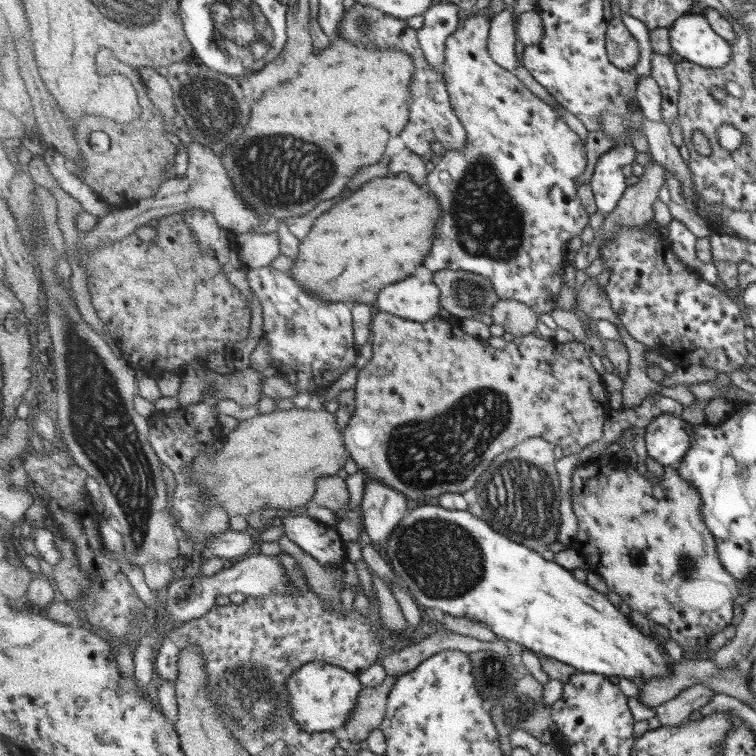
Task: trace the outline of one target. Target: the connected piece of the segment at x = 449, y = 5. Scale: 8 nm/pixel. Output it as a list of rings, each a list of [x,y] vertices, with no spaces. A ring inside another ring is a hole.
[[[451,1],[443,2],[438,6],[432,6],[426,14],[424,14],[426,23],[418,29],[419,42],[421,43],[423,52],[426,54],[427,61],[431,63],[431,67],[442,69],[446,59],[446,42],[453,36],[455,30],[459,27],[460,9],[455,7],[456,3]]]

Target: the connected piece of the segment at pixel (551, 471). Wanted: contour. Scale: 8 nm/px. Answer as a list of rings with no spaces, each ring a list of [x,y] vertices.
[[[546,438],[527,439],[499,455],[483,474],[483,478],[479,478],[479,484],[485,486],[481,492],[483,514],[480,518],[486,519],[507,538],[523,543],[534,551],[557,542],[562,525],[562,477],[557,462],[553,445]]]

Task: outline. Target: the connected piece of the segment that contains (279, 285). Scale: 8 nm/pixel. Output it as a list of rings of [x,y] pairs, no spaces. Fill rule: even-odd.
[[[272,265],[248,268],[247,280],[260,301],[264,326],[261,338],[269,346],[270,367],[289,378],[298,394],[325,400],[327,390],[357,362],[358,345],[354,336],[354,315],[350,304],[325,302],[311,290],[295,282],[287,271]]]

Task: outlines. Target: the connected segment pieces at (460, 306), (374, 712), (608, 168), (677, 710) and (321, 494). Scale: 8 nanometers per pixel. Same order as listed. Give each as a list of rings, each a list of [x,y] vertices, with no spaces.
[[[445,269],[435,272],[433,281],[441,290],[441,304],[453,319],[489,315],[500,301],[494,282],[482,274]]]
[[[398,676],[388,678],[375,687],[362,690],[355,713],[347,722],[345,730],[353,748],[371,736],[372,730],[377,729],[387,715],[387,702],[391,690],[398,681]]]
[[[630,145],[611,148],[596,162],[590,186],[603,214],[615,210],[626,194],[627,177],[623,172],[623,166],[631,165],[633,160],[635,160],[635,150]]]
[[[697,683],[689,689],[685,689],[678,697],[656,708],[661,726],[672,728],[689,721],[691,712],[709,704],[711,698],[717,693],[715,689],[711,689],[705,683]]]
[[[337,475],[319,478],[313,501],[333,511],[347,508],[351,504],[351,492],[346,479],[343,480]]]

